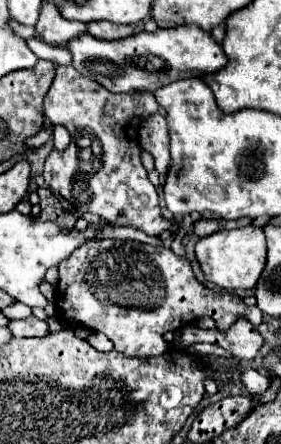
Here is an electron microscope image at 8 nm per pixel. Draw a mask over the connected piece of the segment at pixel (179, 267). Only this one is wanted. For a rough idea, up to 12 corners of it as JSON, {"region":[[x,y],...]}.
{"region":[[90,240],[60,262],[60,318],[138,358],[210,316],[262,310],[210,290],[166,246]]}

